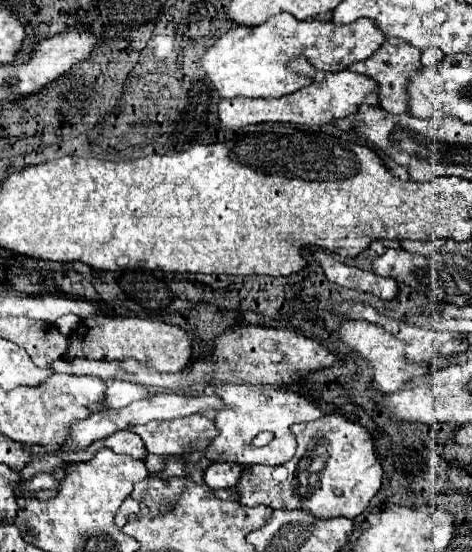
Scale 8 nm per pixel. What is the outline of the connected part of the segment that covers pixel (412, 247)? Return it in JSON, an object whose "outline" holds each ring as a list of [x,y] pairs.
{"outline":[[[405,239],[401,241],[401,247],[409,253],[419,253],[419,255],[431,255],[433,251],[439,251],[443,249],[443,241],[411,241],[411,239]]]}

